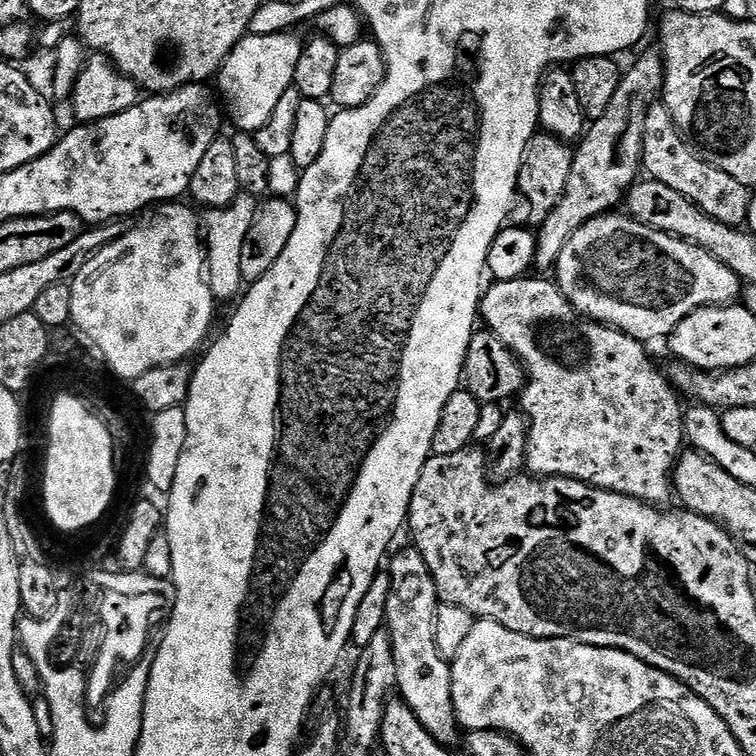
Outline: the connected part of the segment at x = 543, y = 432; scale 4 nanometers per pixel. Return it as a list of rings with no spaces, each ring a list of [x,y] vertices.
[[[521,278],[514,281],[497,280],[492,284],[493,288],[483,293],[480,301],[480,316],[486,323],[488,331],[492,332],[505,343],[505,346],[523,363],[526,373],[526,383],[523,392],[518,397],[519,407],[528,422],[528,459],[526,468],[531,475],[537,478],[545,476],[565,476],[571,480],[580,480],[583,484],[592,484],[596,488],[605,488],[618,494],[626,494],[630,498],[638,498],[646,504],[657,506],[667,505],[668,499],[673,499],[674,485],[672,471],[676,468],[676,462],[680,459],[680,453],[685,451],[686,437],[684,434],[684,412],[681,397],[669,384],[667,377],[652,365],[648,352],[643,343],[632,336],[620,331],[619,328],[611,328],[609,324],[600,324],[597,320],[587,320],[576,311],[576,307],[562,294],[562,290],[551,279],[532,280],[533,278]]]

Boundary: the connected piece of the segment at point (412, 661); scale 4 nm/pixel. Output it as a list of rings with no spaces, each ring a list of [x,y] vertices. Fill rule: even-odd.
[[[407,546],[396,557],[391,557],[390,563],[387,565],[386,571],[388,577],[392,579],[390,582],[390,602],[386,602],[386,614],[388,615],[386,621],[386,631],[390,634],[392,645],[394,646],[394,670],[396,671],[396,692],[399,699],[406,702],[406,706],[410,706],[410,710],[414,710],[414,714],[418,718],[418,722],[422,722],[422,726],[426,729],[432,737],[440,744],[445,746],[452,746],[452,743],[459,741],[462,736],[462,729],[456,722],[456,711],[454,710],[454,690],[452,689],[452,665],[444,655],[438,650],[438,642],[436,641],[436,609],[438,601],[436,599],[436,587],[434,586],[434,578],[430,574],[430,566],[426,566],[426,558],[422,558],[422,554],[415,546]]]

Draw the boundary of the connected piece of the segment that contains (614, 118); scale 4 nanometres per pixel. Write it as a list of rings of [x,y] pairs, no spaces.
[[[659,51],[644,52],[621,75],[618,90],[606,106],[602,118],[587,125],[582,139],[575,145],[570,166],[570,179],[566,182],[566,194],[562,202],[550,210],[550,214],[539,225],[536,237],[535,267],[548,274],[555,269],[558,254],[566,247],[566,242],[586,222],[595,216],[611,213],[616,203],[633,184],[637,183],[642,172],[642,130],[646,114],[652,111],[653,104],[661,99],[664,91],[664,58]]]

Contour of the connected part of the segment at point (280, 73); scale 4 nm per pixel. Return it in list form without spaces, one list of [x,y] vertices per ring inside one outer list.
[[[290,32],[272,35],[249,34],[240,40],[218,73],[218,90],[222,104],[237,131],[254,134],[270,120],[279,99],[295,83],[303,45],[303,41],[299,41]]]

